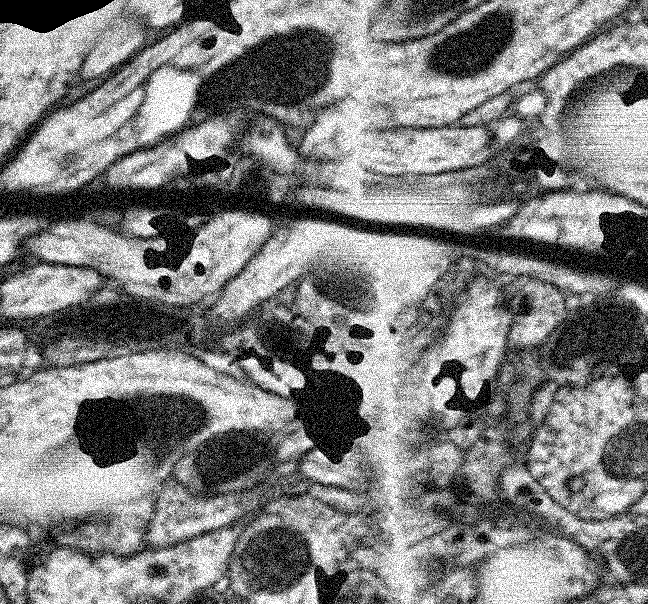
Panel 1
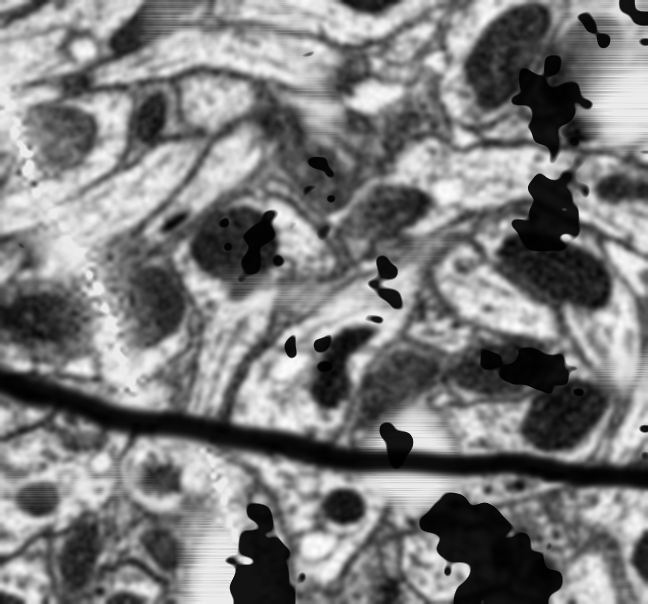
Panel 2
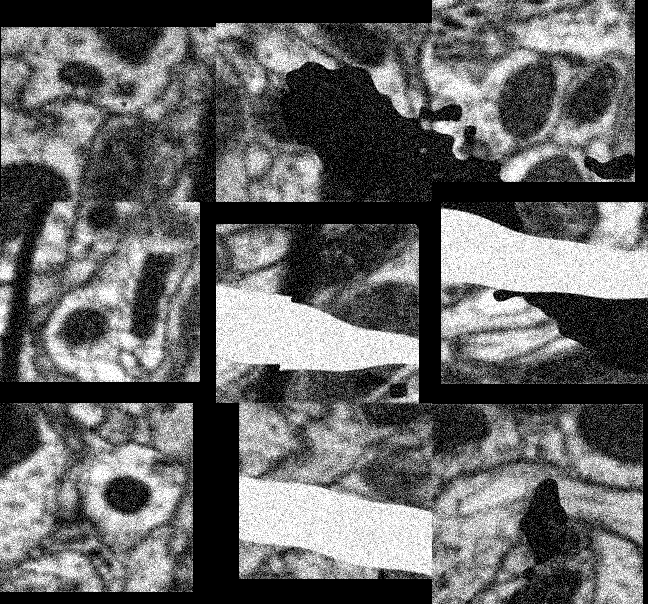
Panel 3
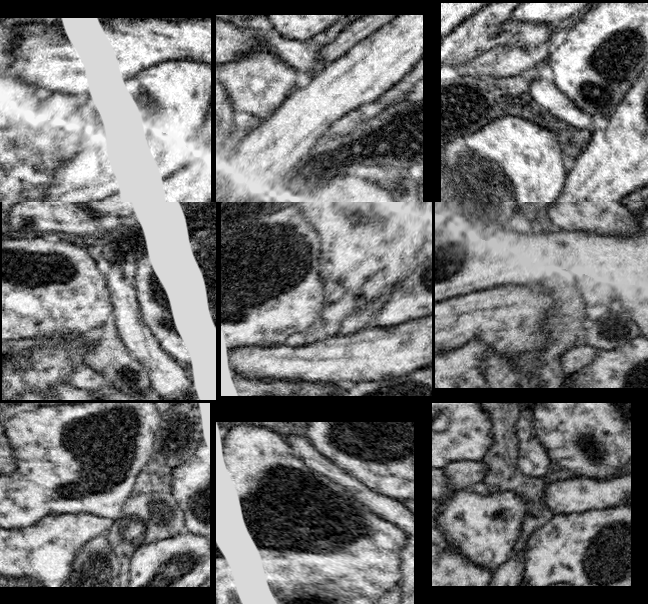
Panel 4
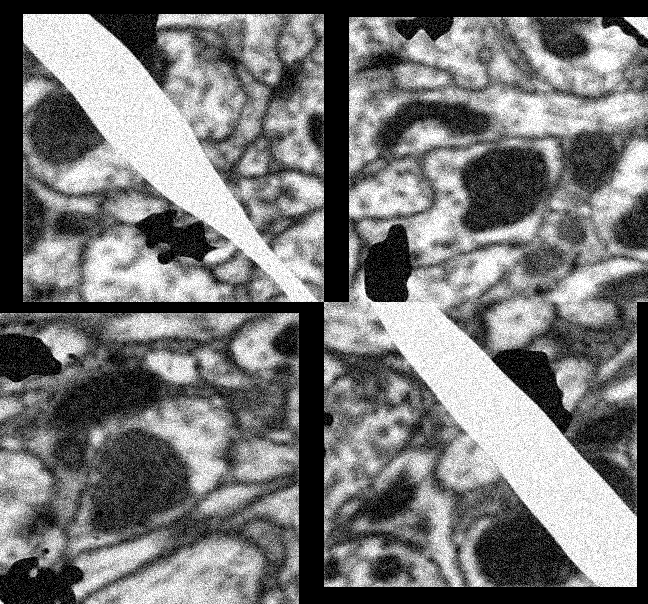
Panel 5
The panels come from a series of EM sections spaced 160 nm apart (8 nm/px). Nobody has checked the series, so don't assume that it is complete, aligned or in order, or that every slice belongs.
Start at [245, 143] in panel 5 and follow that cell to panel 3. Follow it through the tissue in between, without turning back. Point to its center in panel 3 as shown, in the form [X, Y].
[118, 428]

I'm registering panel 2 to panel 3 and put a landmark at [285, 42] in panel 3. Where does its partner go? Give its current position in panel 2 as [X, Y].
[508, 292]

